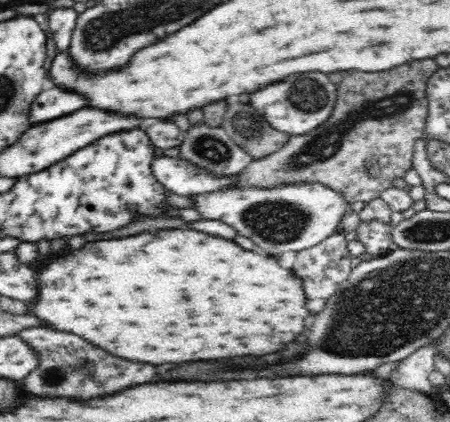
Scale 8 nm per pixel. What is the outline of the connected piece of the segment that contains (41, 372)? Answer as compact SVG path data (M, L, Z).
M27 328L18 335L39 356L37 368L31 370L27 378L23 379L25 388L33 392L35 396L49 396L49 398L69 396L77 400L81 398L91 400L95 396L111 396L129 386L145 384L157 374L153 364L129 362L129 360L111 356L105 350L91 346L89 342L85 342L81 336L75 336L75 334L47 330L47 328Z

